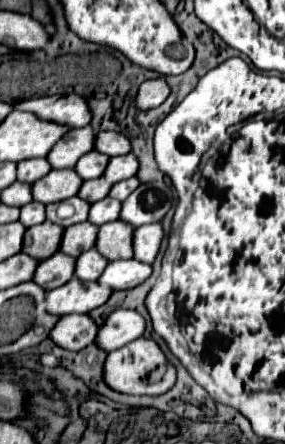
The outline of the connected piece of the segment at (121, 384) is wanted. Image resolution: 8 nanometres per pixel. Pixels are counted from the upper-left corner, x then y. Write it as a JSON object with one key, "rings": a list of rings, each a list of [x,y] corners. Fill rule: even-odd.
{"rings":[[[139,338],[131,344],[113,350],[107,354],[103,364],[103,382],[121,394],[133,394],[133,396],[159,396],[165,394],[175,384],[175,368],[167,364],[161,348],[149,340]]]}

